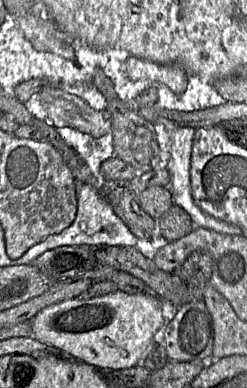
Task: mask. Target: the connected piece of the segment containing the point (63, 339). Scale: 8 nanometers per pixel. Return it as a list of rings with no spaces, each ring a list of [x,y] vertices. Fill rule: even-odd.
[[[121,290],[94,298],[73,298],[45,307],[31,320],[32,337],[98,370],[119,370],[142,361],[156,332],[165,326],[163,301]]]

